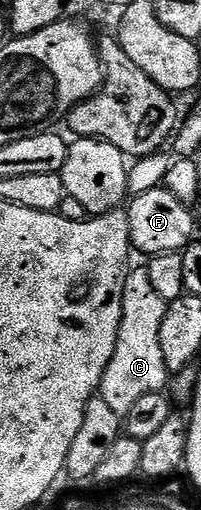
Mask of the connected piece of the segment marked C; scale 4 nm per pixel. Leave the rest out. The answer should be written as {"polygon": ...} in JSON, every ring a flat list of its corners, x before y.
{"polygon":[[133,268,124,280,118,343,98,390,99,397,106,399,107,405,113,411,118,411,122,419,130,411,130,407,134,407,134,403,142,399,142,395,161,392,169,384,166,359,162,359,162,339,158,339,167,310,168,302,162,299,162,295,158,295,158,291,154,291,154,283,150,283,147,268]]}

